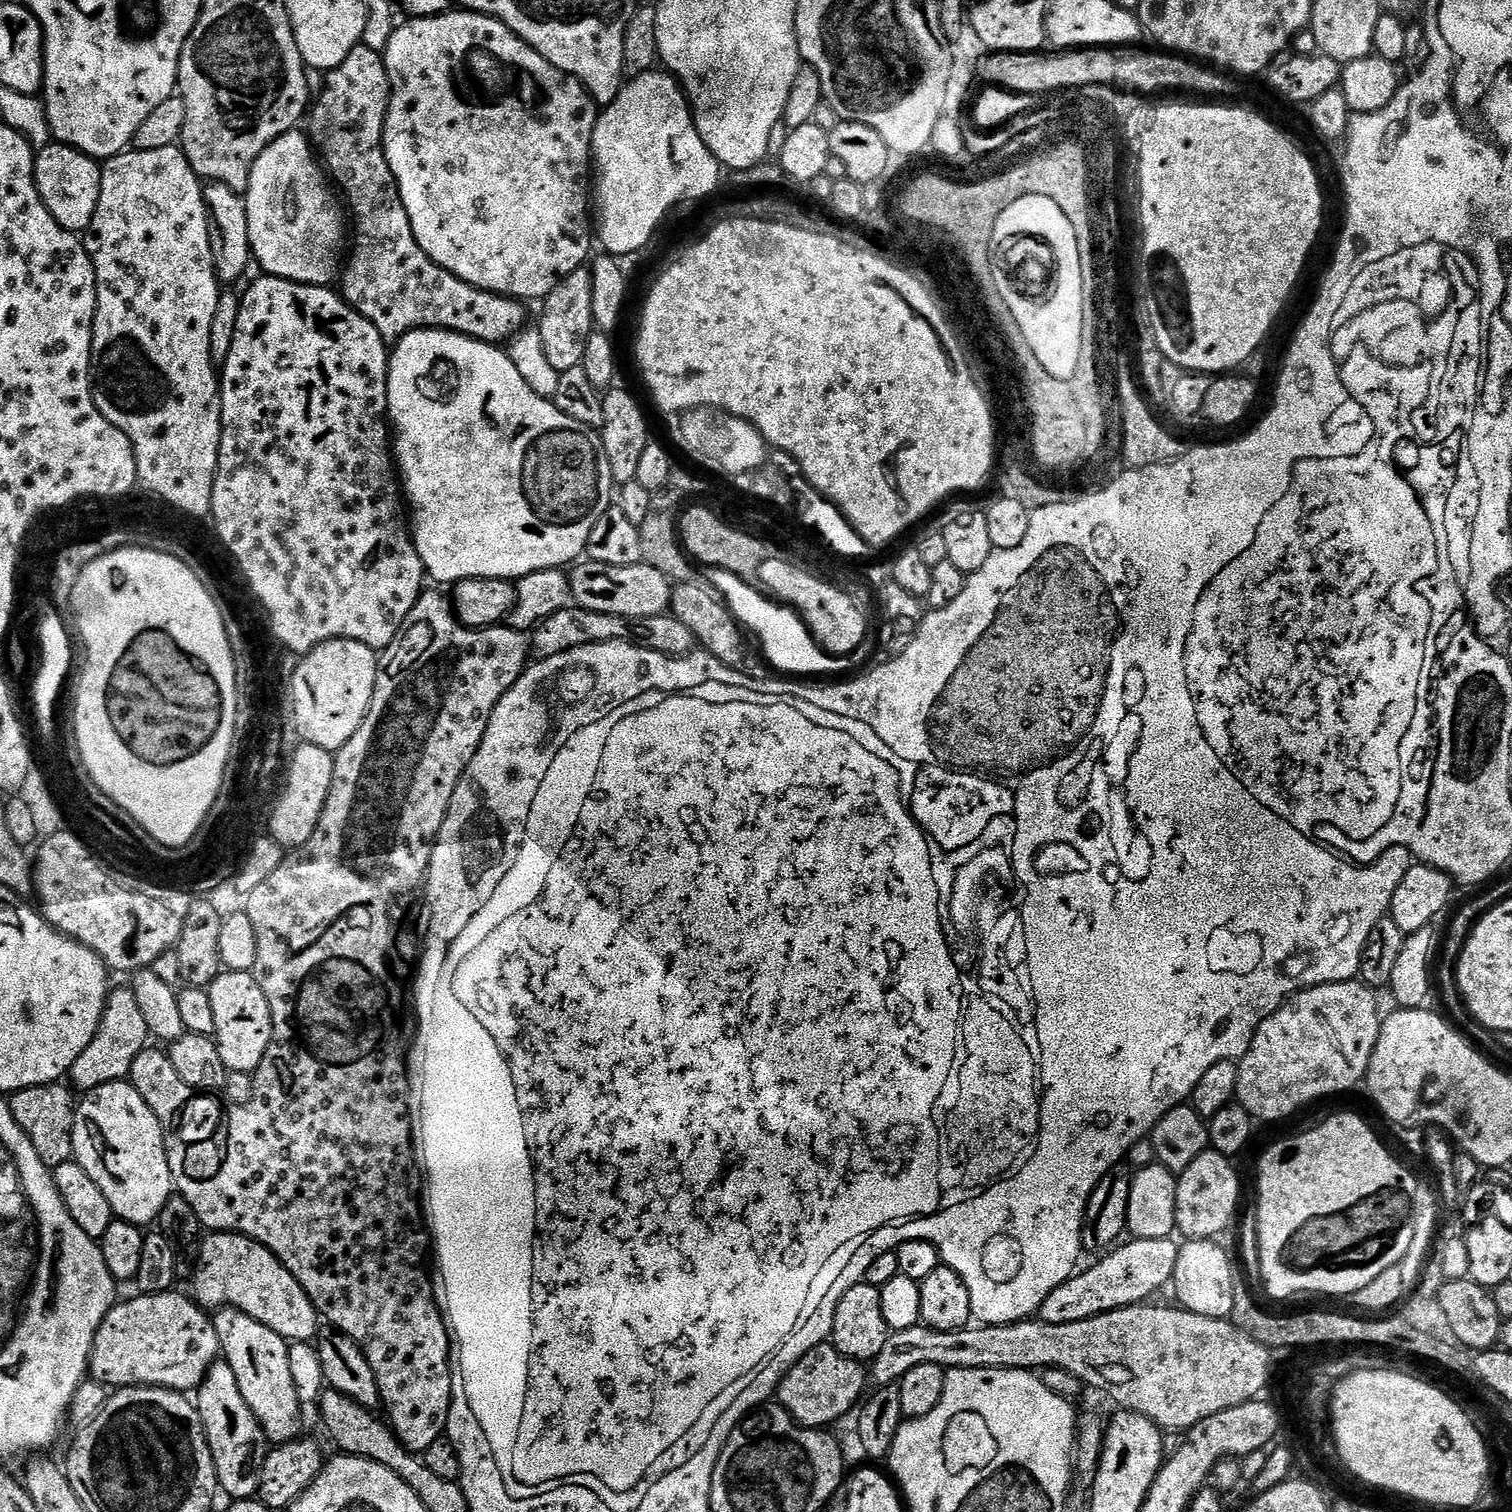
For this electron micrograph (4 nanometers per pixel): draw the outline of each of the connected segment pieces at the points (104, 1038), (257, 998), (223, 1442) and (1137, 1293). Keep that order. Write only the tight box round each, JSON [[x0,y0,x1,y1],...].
[[71,986,149,1094],[207,971,272,1073],[194,1358,270,1500],[1039,1238,1180,1326]]

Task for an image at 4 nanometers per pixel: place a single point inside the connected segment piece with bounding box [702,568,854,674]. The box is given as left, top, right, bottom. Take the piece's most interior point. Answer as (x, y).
(782, 633)

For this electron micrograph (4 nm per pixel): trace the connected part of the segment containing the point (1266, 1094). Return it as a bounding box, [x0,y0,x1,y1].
[1236,979,1382,1121]

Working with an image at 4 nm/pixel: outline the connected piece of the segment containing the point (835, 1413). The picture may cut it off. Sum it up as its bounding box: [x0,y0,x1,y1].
[778,1342,866,1430]

